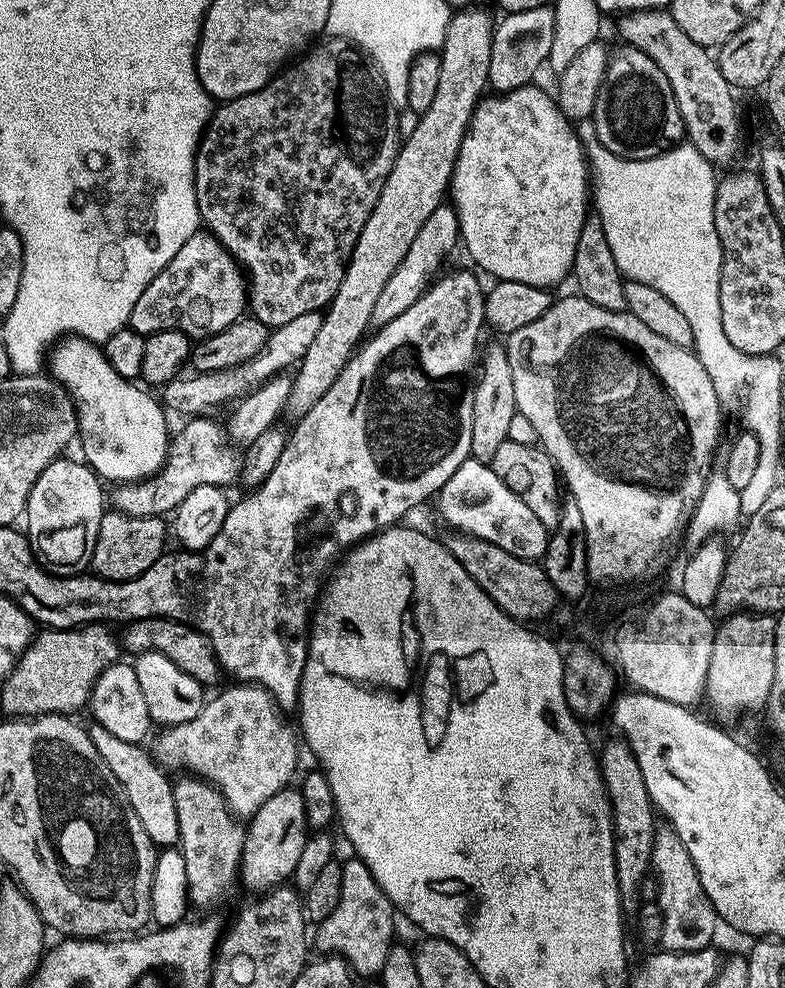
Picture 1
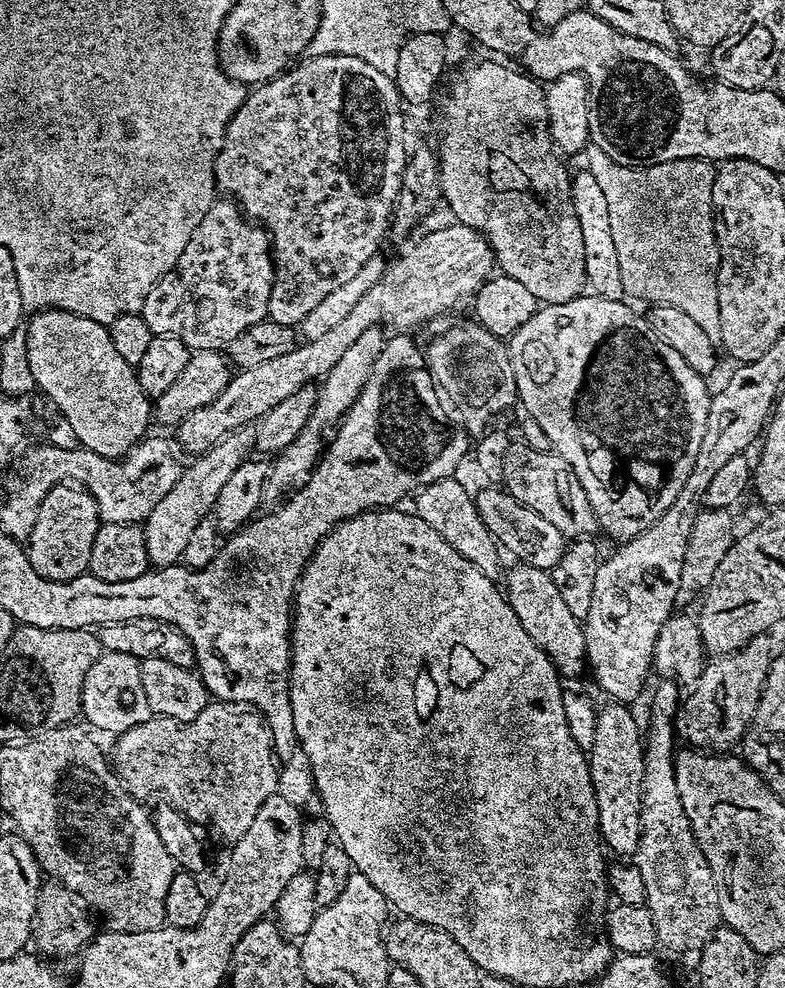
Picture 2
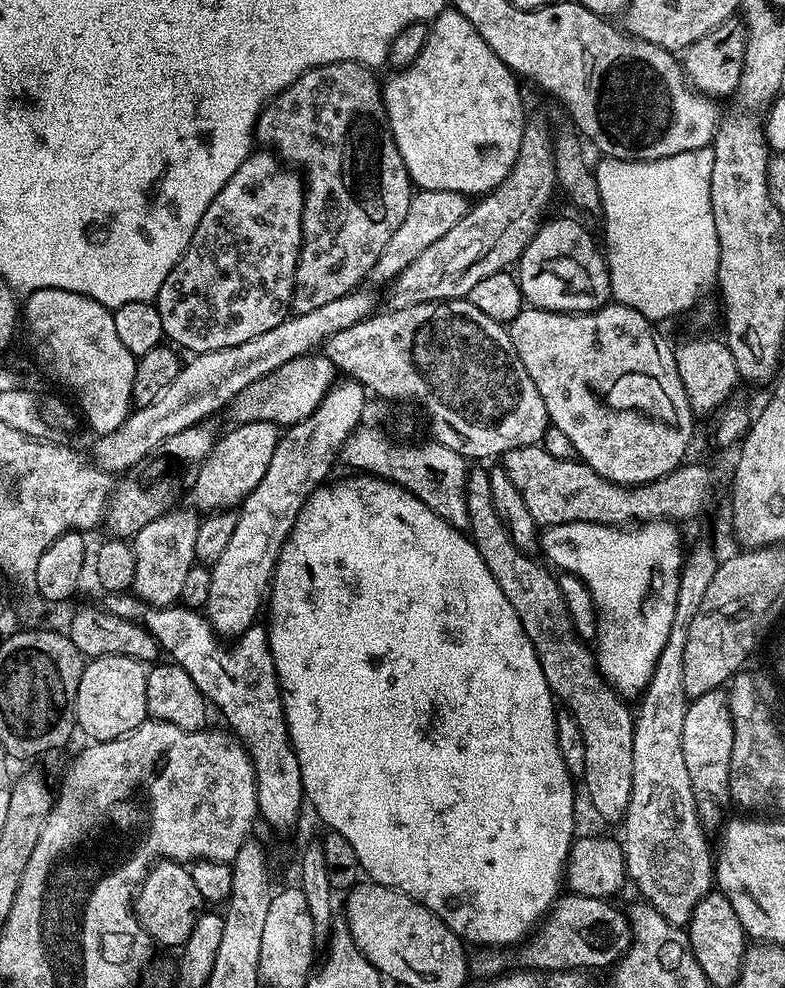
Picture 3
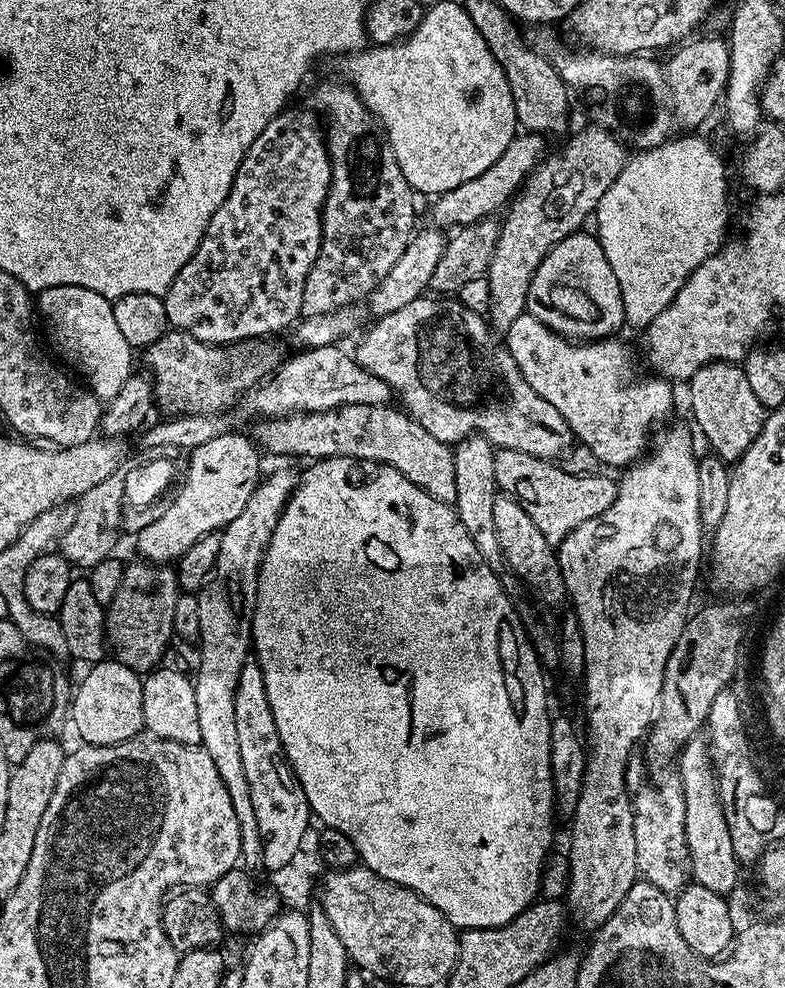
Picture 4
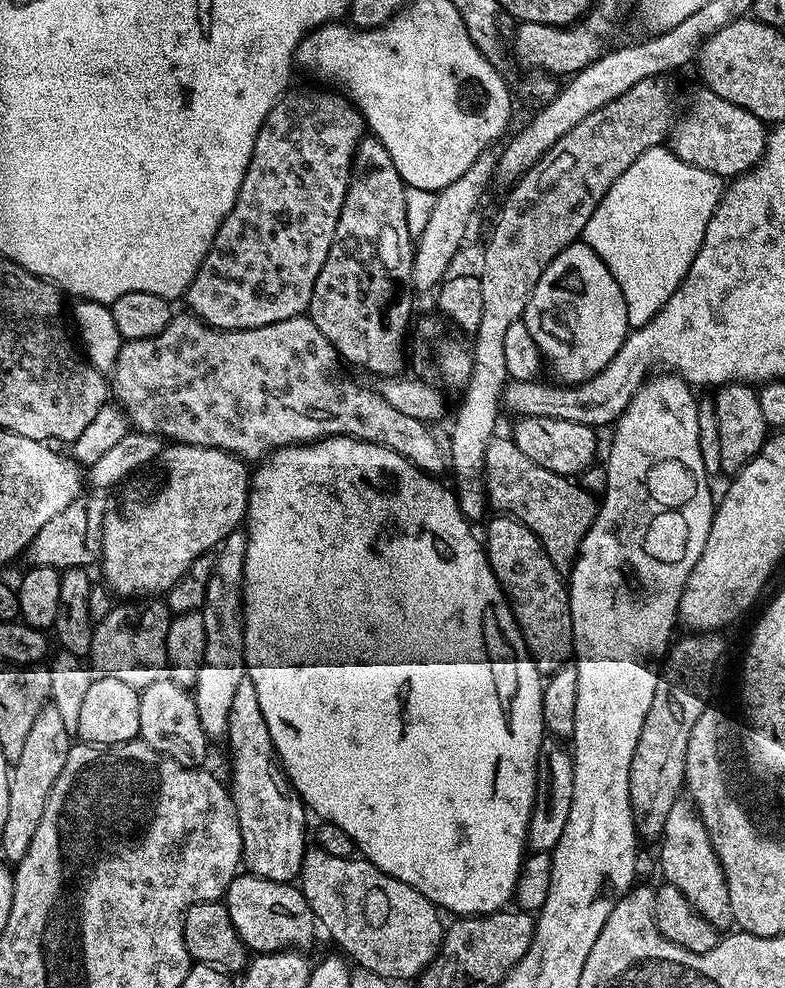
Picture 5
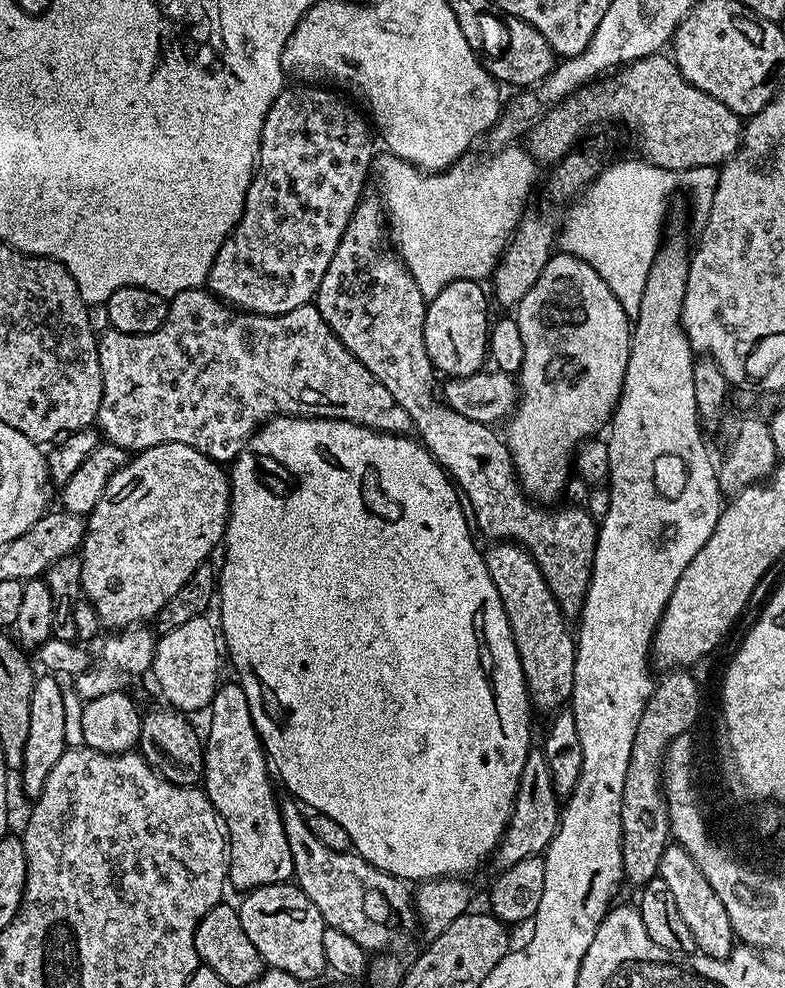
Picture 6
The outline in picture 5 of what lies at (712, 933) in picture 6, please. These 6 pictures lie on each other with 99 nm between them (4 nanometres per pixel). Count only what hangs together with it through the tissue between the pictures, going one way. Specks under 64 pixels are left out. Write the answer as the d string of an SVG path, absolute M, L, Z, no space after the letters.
M681 798L674 802L670 815L666 818L664 835L658 847L660 847L660 872L664 875L663 879L678 886L678 890L686 894L687 900L717 931L725 931L724 928L728 926L730 928L735 923L730 903L730 890L726 886L718 854L710 842L710 834L702 822L700 811L691 799Z

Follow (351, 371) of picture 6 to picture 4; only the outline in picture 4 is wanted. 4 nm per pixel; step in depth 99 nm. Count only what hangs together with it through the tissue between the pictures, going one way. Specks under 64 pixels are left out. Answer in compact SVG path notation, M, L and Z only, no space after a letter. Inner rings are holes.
M169 330L142 352L152 378L155 403L159 407L161 404L168 414L202 416L223 413L231 404L233 407L243 393L268 379L280 367L280 348L272 342L268 338L257 338L227 346L207 344L185 332ZM347 404L325 412L264 418L257 423L260 425L254 436L265 453L273 452L276 456L309 456L307 459L312 462L324 460L327 456L345 456L389 464L394 470L402 470L402 474L406 474L414 486L426 490L426 494L455 505L452 448L438 442L434 434L422 430L419 422L407 411L397 408L386 404Z

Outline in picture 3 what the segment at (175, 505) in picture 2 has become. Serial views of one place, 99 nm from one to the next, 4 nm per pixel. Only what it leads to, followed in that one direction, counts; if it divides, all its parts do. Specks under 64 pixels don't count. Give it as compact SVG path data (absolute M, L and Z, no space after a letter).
M187 511L164 512L154 518L154 522L146 522L146 526L142 526L142 530L138 530L138 534L131 537L132 553L136 559L131 591L145 605L154 608L175 605L182 594L186 574L190 574L196 564L194 538L198 534L201 517L195 511Z

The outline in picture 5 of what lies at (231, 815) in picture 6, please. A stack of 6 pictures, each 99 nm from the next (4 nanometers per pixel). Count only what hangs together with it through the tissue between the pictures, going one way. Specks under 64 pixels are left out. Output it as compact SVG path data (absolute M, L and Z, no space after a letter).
M244 679L230 705L230 722L226 745L232 755L232 784L230 795L232 811L236 813L238 830L242 838L242 864L251 875L261 876L283 884L295 881L304 860L304 816L306 805L292 789L284 769L274 759L276 751L254 694L254 682Z

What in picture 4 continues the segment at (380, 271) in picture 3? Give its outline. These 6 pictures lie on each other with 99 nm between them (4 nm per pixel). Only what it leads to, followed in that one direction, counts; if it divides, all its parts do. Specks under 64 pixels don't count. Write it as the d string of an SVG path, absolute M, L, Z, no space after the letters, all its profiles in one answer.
M519 133L511 140L498 161L482 174L478 174L478 178L470 178L470 182L462 182L462 186L454 186L454 190L441 192L431 201L431 223L441 230L456 230L463 225L477 224L479 220L495 215L496 210L502 210L513 199L532 169L545 155L545 143L547 141L541 133Z

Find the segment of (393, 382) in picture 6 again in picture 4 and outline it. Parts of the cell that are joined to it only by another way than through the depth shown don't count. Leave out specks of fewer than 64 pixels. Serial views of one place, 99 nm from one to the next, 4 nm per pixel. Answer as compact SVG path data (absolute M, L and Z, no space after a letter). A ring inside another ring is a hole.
M340 78L335 79L328 80L316 88L315 107L328 111L326 143L328 158L332 161L332 181L324 210L320 213L322 238L318 258L314 258L310 274L306 274L306 290L302 294L302 313L305 317L326 314L335 308L367 298L379 286L382 278L390 274L394 262L402 258L417 227L416 204L412 201L414 189L406 182L402 166L398 166L398 158L394 158L394 150L390 146L388 135L384 133L384 127L380 125L375 114L364 105L351 84ZM496 448L494 458L494 478L498 482L500 492L512 496L530 514L534 526L546 537L546 542L558 546L582 522L590 522L590 518L598 518L610 506L616 497L617 481L604 474L576 475L568 473L559 463L543 460L532 454L524 454L519 450Z

